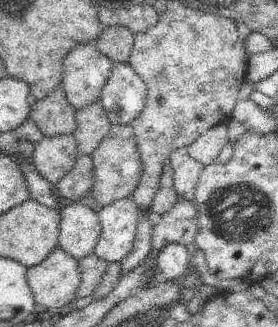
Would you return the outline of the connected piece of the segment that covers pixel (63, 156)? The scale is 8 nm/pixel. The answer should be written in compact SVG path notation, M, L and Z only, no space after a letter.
M74 134L68 136L45 136L36 143L32 157L36 170L52 185L67 175L80 153Z

